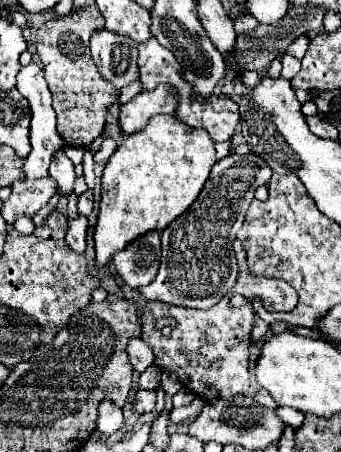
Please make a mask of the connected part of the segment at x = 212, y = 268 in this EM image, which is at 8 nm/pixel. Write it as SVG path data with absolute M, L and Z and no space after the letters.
M252 152L244 156L228 154L226 158L218 160L202 192L194 200L194 204L162 230L162 236L160 236L162 238L162 262L160 262L158 276L148 286L138 288L138 292L146 300L162 300L162 302L168 302L174 306L186 306L186 308L208 310L214 304L218 304L224 298L224 294L232 290L236 276L238 276L238 266L236 266L236 258L232 252L232 242L236 240L236 232L242 228L246 210L254 198L256 188L262 184L268 184L270 176L272 176L272 168L260 156Z

